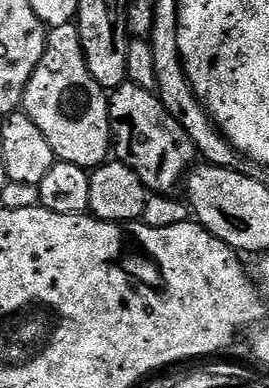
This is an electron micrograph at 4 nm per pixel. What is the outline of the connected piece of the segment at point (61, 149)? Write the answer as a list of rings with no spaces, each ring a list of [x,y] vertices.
[[[70,23],[49,29],[45,39],[43,59],[39,59],[27,83],[23,111],[33,120],[35,127],[43,131],[47,143],[51,143],[56,160],[75,163],[90,171],[110,160],[113,128],[109,122],[109,98],[110,94],[97,82],[95,75],[91,75],[87,67],[87,59],[76,24]]]

